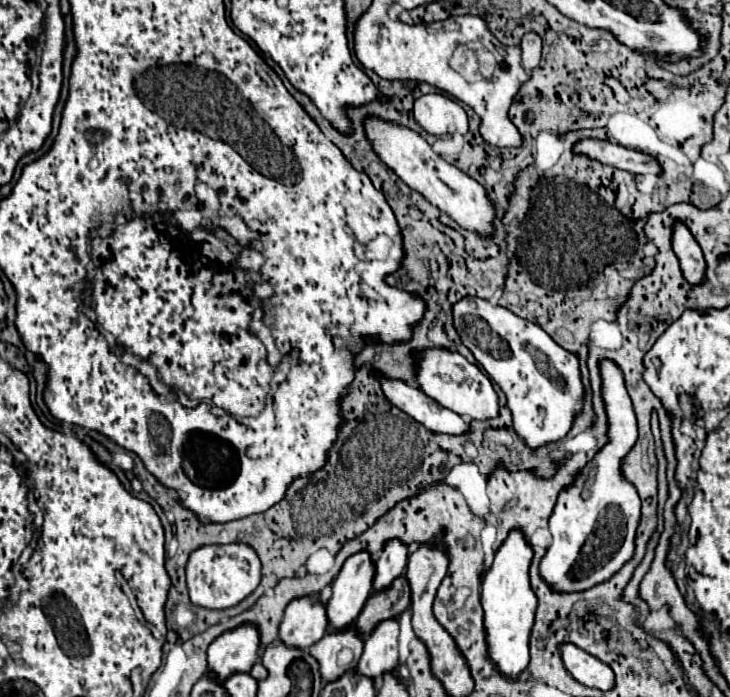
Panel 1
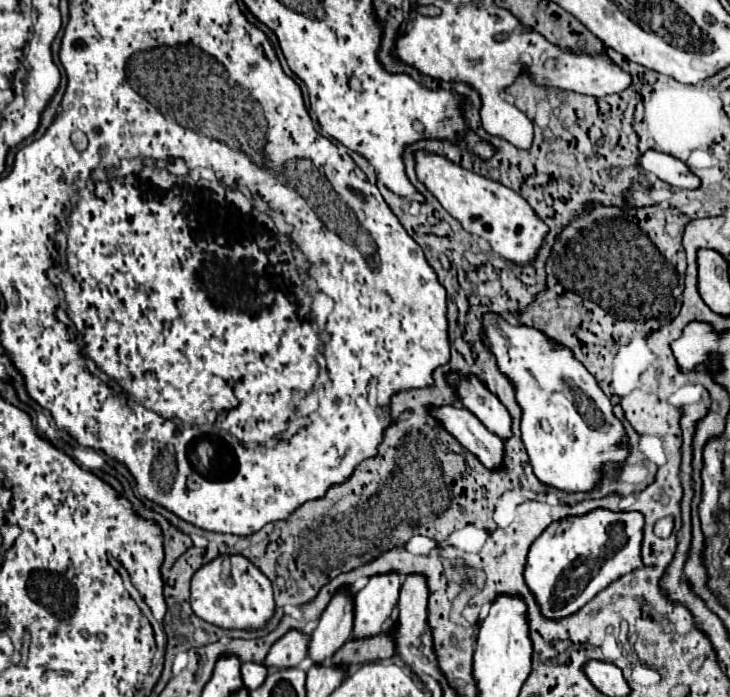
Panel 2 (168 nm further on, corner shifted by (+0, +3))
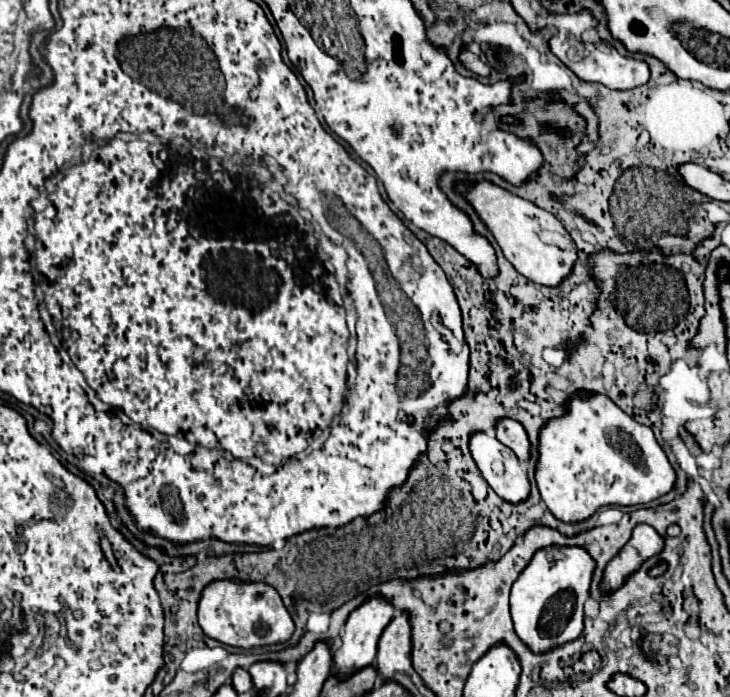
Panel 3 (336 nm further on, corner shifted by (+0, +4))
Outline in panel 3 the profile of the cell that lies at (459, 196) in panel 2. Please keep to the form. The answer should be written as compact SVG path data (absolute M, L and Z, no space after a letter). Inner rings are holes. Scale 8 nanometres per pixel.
M459 180L453 184L453 188L473 206L477 216L483 220L483 224L489 228L495 242L503 250L505 258L519 274L543 286L557 286L569 274L575 262L575 244L553 214L529 200L511 194L501 186L495 186L489 180Z

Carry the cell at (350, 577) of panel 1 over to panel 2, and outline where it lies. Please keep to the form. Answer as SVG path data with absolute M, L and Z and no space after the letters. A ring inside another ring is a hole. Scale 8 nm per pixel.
M339 591L325 613L319 619L317 629L309 641L309 659L321 665L333 657L333 653L351 637L353 633L353 597L347 591Z

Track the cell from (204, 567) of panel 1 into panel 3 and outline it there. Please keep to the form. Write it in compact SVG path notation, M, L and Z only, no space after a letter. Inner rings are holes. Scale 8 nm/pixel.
M243 580L209 582L201 592L197 618L199 626L209 638L239 648L279 644L289 640L289 636L295 630L295 624L281 602L281 596L273 586L265 582L243 582Z

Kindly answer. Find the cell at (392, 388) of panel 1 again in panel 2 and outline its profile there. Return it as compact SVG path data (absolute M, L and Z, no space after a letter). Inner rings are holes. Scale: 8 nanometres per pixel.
M445 405L431 411L443 427L469 451L473 453L489 471L505 467L505 445L495 433L487 431L481 421L469 413L465 407Z

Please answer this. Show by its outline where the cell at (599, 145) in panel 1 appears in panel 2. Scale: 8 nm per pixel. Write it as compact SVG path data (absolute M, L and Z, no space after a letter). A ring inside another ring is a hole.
M647 151L641 157L641 165L645 171L657 175L661 181L679 187L679 189L697 189L701 185L699 177L691 173L691 169L679 161L677 157L657 153L657 151Z

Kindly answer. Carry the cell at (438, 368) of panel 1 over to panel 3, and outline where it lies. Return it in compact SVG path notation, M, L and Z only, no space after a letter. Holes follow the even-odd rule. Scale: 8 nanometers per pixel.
M501 418L495 422L495 436L501 444L509 446L519 460L529 458L529 438L523 426L513 418Z

